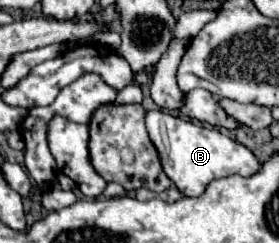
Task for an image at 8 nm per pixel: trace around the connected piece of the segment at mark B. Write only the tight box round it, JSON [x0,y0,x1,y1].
[144,109,260,197]

